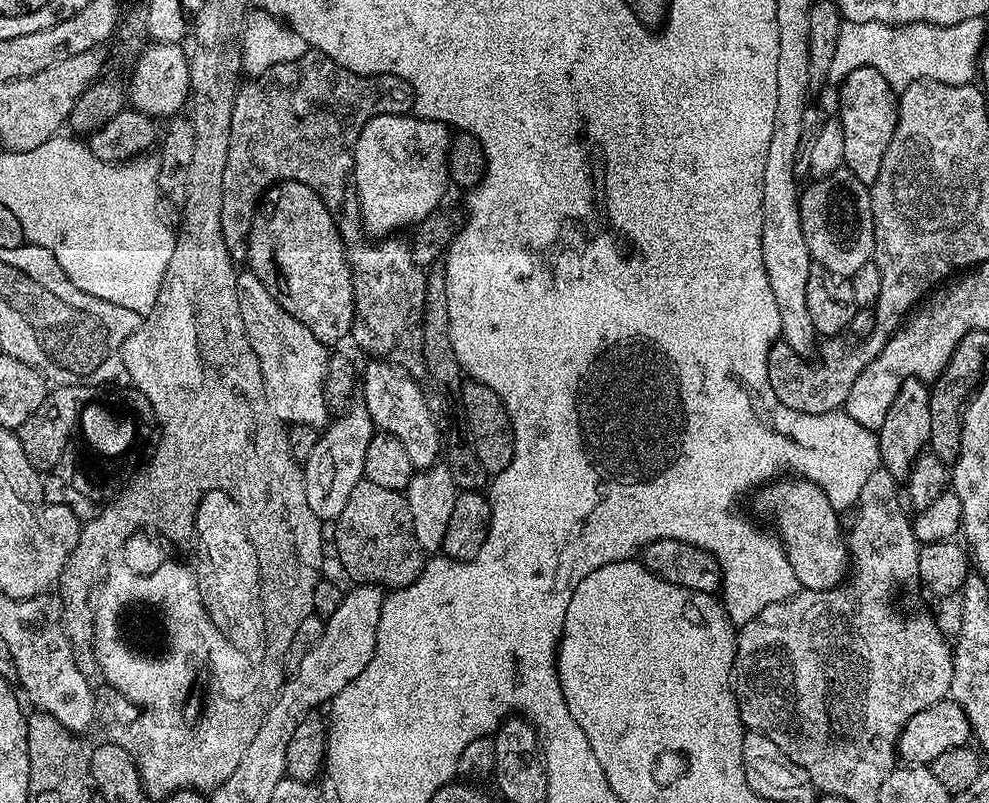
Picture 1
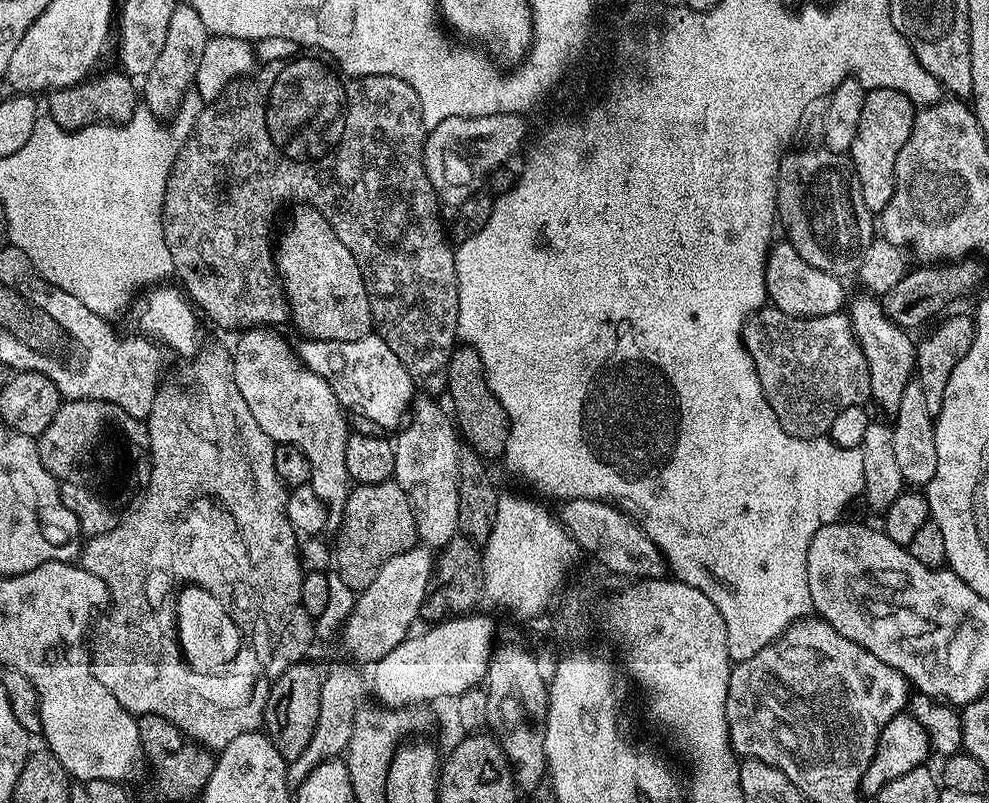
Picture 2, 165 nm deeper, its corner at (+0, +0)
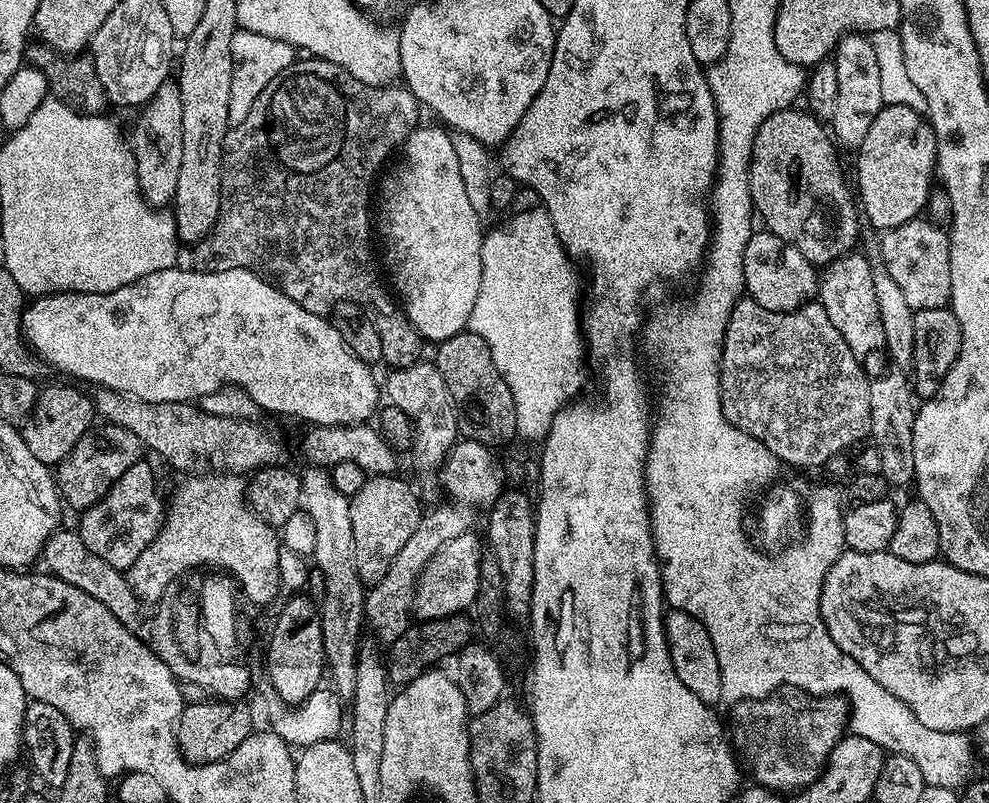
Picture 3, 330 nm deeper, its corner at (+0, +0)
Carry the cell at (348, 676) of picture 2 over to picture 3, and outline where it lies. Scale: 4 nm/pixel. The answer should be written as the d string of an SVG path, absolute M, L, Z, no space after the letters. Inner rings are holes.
M447 503L440 504L429 512L427 509L421 515L418 530L414 530L414 535L406 541L406 546L402 546L402 550L394 554L394 562L390 562L390 570L386 570L386 578L382 578L382 582L371 585L367 589L364 597L364 619L367 627L376 631L381 645L390 646L395 640L402 638L402 634L409 628L408 612L410 616L414 608L416 584L420 581L424 567L437 556L442 546L446 546L446 542L473 531L472 523L476 520L477 509L468 504Z

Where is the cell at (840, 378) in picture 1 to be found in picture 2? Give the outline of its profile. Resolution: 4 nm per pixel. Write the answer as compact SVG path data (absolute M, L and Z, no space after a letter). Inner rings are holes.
M765 306L744 324L742 337L756 367L764 397L791 436L815 440L830 430L834 418L871 397L870 370L847 315L802 320Z

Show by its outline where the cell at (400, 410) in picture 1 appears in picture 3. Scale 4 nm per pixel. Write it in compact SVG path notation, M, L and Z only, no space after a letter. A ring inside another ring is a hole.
M177 266L158 270L154 274L146 274L146 278L138 278L118 290L109 292L51 292L48 296L37 296L22 313L23 339L43 363L45 360L46 363L61 368L66 375L73 376L73 378L68 377L73 381L89 380L96 388L108 388L112 392L120 392L124 396L131 396L133 400L142 402L155 404L196 402L201 396L209 396L220 388L231 386L245 392L256 403L257 409L264 411L265 408L266 411L277 412L280 416L297 416L300 420L309 420L309 425L312 426L363 424L371 421L371 416L373 419L377 415L378 405L381 403L379 400L382 400L382 388L378 380L376 384L376 376L372 373L375 371L348 349L342 334L338 334L336 325L328 316L310 314L310 310L302 310L302 306L298 306L294 298L286 298L286 294L282 294L282 290L275 288L269 280L264 280L258 273L245 268L217 272L201 272L188 268Z

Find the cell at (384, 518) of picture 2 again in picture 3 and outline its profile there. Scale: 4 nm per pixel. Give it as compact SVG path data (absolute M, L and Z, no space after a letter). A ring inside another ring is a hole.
M369 475L365 479L362 490L358 494L350 497L350 522L354 525L354 554L358 558L358 574L360 581L366 586L371 586L382 582L386 578L386 570L390 570L390 562L394 562L394 554L406 546L406 541L414 535L414 530L418 530L418 522L422 515L420 500L416 497L416 492L404 480L399 480L399 475L374 476Z

